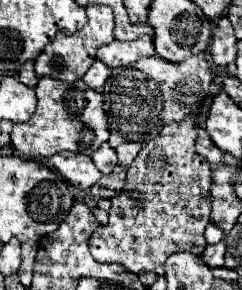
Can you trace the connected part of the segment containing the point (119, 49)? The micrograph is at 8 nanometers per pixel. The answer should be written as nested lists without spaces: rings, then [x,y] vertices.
[[[144,35],[130,43],[114,39],[112,43],[102,45],[97,50],[96,58],[106,63],[108,67],[124,67],[136,63],[142,57],[152,57],[152,55],[154,55],[154,39],[150,35]]]

